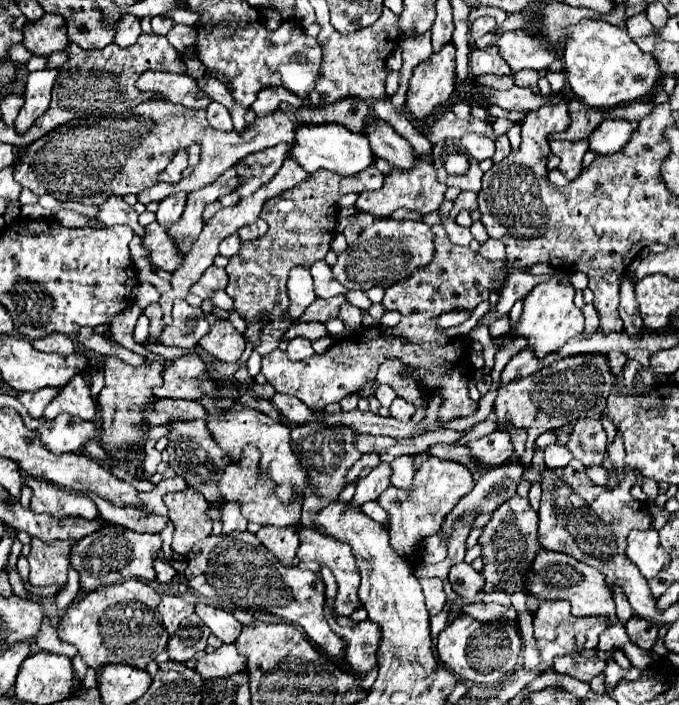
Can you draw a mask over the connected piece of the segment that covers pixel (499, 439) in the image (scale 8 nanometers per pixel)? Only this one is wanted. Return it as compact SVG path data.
M494 431L482 439L470 441L468 447L472 449L472 455L476 455L488 467L506 463L514 455L514 447L508 431Z

